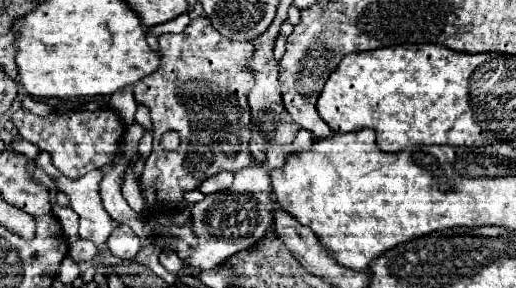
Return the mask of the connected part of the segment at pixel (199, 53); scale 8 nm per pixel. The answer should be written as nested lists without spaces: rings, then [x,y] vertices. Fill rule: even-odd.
[[[195,18],[189,22],[189,26],[179,34],[163,34],[159,36],[159,52],[161,52],[161,66],[151,76],[145,76],[141,82],[135,84],[135,100],[139,104],[145,104],[151,110],[151,122],[153,122],[153,150],[147,158],[145,170],[139,178],[141,194],[147,202],[147,208],[151,212],[149,218],[165,210],[165,204],[169,210],[187,208],[185,192],[197,190],[197,186],[219,172],[239,172],[247,166],[251,166],[253,156],[249,152],[249,140],[251,140],[251,108],[247,104],[247,94],[253,88],[253,70],[249,70],[249,58],[253,56],[255,46],[251,42],[233,42],[219,34],[209,18]],[[167,130],[177,130],[181,136],[181,144],[177,150],[167,152],[159,146],[161,134]]]

